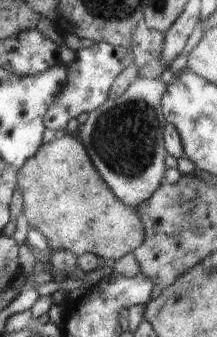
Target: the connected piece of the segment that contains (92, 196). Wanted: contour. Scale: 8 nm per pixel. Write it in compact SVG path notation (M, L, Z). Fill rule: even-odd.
M73 133L43 143L36 155L19 169L18 185L23 195L23 214L29 225L46 237L52 249L66 249L76 257L91 253L105 260L119 260L128 251L142 246L146 239L146 230L142 229L137 211L114 197L90 163L82 140ZM72 181L76 199L80 201L72 201Z

